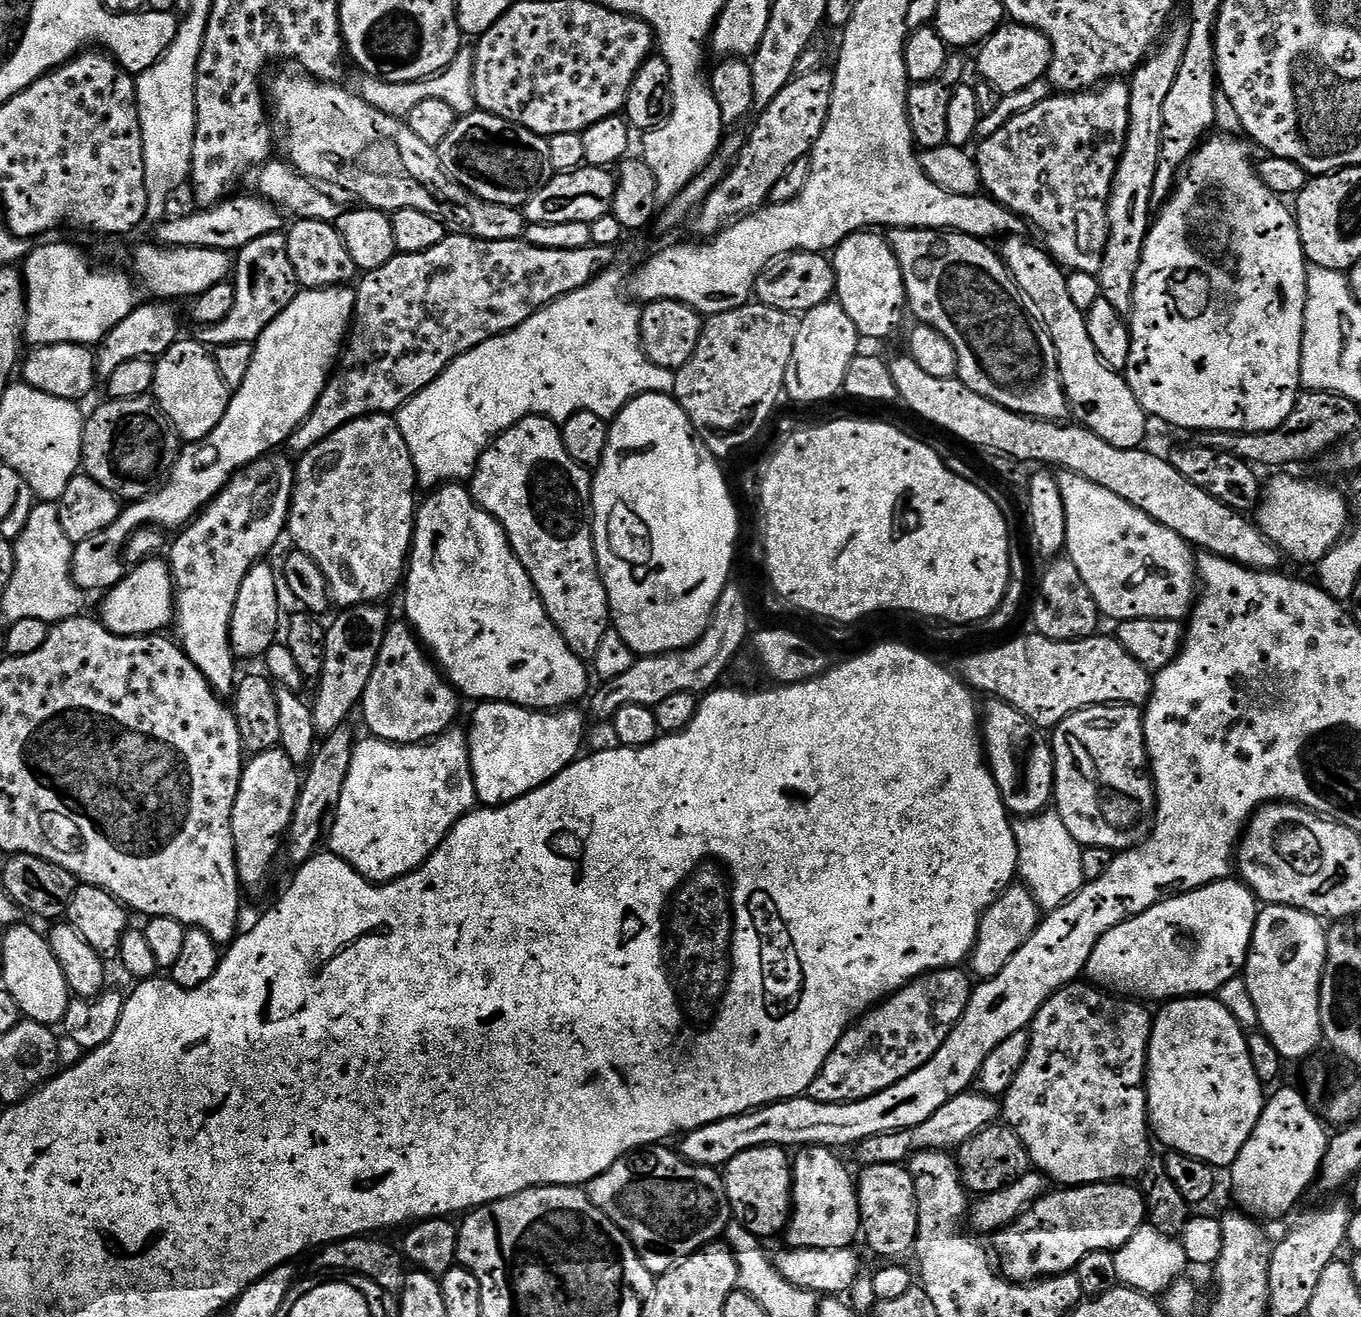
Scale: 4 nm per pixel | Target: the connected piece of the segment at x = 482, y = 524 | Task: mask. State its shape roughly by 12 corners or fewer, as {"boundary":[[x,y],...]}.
{"boundary":[[463,483],[416,513],[404,612],[472,702],[559,710],[589,665]]}

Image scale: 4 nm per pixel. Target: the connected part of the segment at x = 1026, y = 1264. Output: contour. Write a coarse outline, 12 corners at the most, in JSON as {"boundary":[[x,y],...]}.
{"boundary":[[1128,1182],[1049,1191],[995,1233],[1013,1282],[1071,1273],[1144,1225]]}

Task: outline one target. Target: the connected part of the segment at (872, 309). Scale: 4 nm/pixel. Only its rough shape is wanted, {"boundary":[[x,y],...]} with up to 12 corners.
{"boundary":[[879,231],[830,259],[835,299],[865,341],[906,316],[904,279]]}

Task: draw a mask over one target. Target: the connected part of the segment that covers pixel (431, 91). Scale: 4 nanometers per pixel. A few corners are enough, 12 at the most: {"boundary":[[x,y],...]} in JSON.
{"boundary":[[471,47],[425,80],[388,84],[361,75],[358,95],[382,114],[407,118],[426,98],[457,117],[477,111]]}

